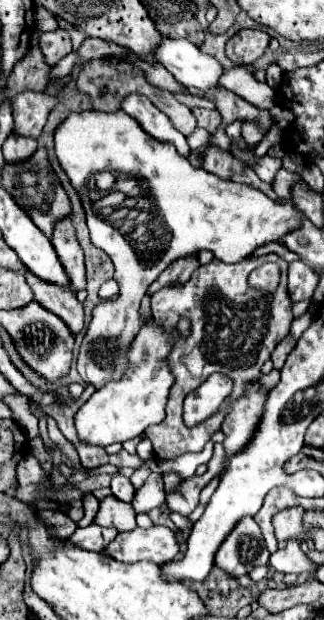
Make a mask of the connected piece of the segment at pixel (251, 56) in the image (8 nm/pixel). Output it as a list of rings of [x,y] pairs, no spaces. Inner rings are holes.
[[[240,29],[228,43],[226,43],[226,55],[236,65],[250,65],[256,59],[262,57],[270,41],[270,35],[266,31],[258,29]]]

